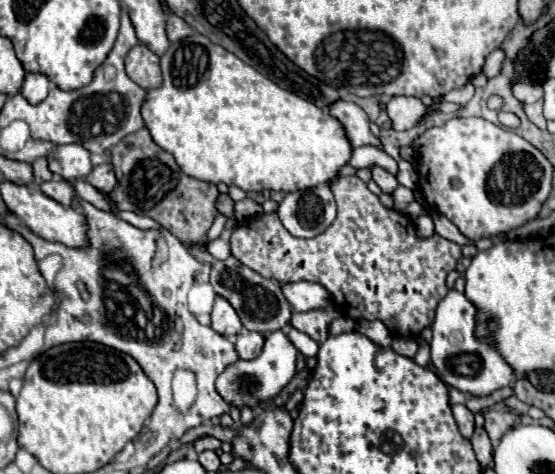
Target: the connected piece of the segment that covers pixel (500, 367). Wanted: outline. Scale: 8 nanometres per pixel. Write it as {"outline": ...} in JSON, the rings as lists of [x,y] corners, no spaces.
{"outline":[[[450,289],[436,309],[430,353],[436,371],[448,385],[470,395],[488,395],[496,389],[508,387],[514,379],[514,371],[506,363],[506,359],[496,351],[490,339],[476,335],[476,317],[478,317],[476,305],[472,305],[472,301],[464,297],[464,293]]]}

